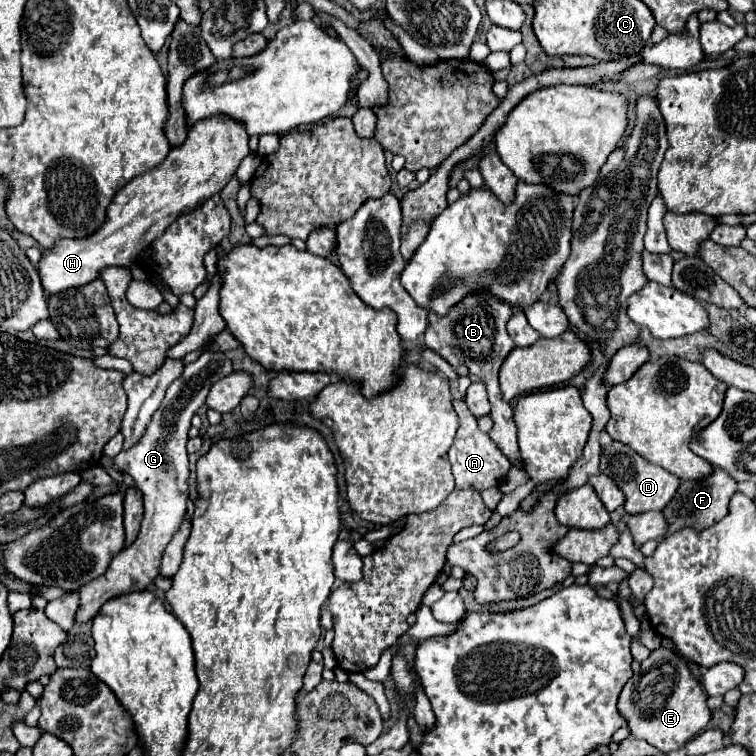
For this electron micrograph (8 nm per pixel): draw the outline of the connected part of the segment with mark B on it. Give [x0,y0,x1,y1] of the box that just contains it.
[424,292,520,462]

